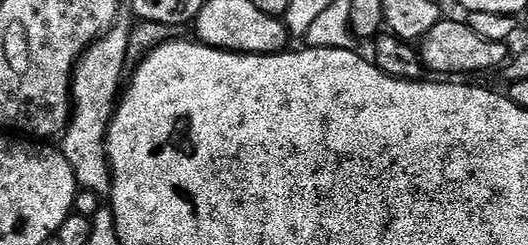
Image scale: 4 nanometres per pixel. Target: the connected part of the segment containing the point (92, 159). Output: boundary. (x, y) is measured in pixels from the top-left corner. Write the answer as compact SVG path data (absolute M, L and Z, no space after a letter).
M115 23L114 27L101 40L95 40L90 45L90 49L78 61L78 67L74 69L70 125L66 127L60 140L60 151L66 155L76 174L79 189L87 188L103 198L109 197L114 181L114 176L110 172L110 160L106 156L106 135L110 129L110 117L114 114L116 101L119 99L120 89L123 87L124 77L127 75L126 59L130 56L130 28L122 23Z

